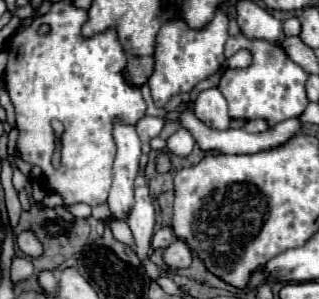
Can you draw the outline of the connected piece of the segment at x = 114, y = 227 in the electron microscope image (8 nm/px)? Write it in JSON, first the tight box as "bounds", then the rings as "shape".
{"bounds":[110,219,136,248],"shape":[[[127,219],[112,220],[110,227],[113,236],[118,241],[129,245],[131,248],[134,248],[136,246],[134,237],[127,223]]]}

